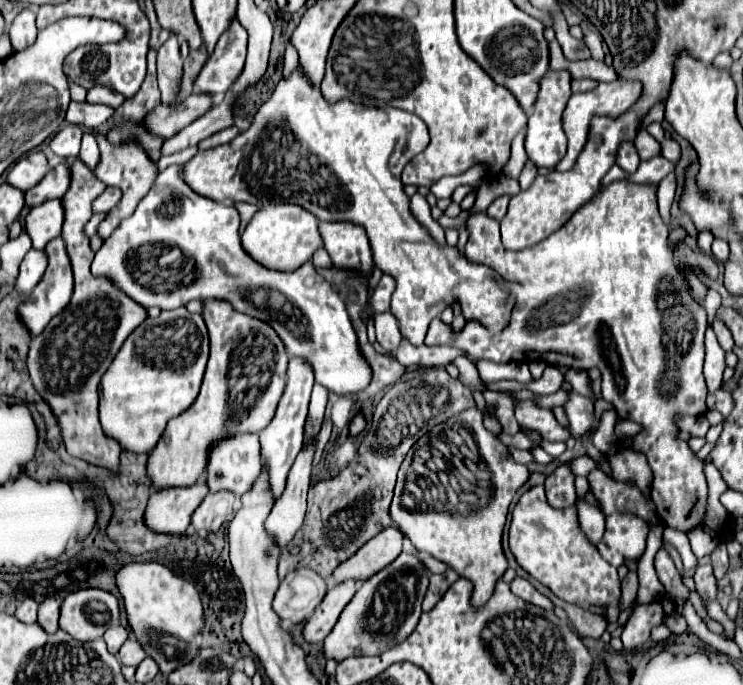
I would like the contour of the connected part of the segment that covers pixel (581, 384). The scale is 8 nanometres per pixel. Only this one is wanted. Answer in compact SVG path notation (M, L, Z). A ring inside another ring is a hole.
M571 369L571 371L567 371L567 381L571 383L571 389L573 389L575 393L581 393L581 395L585 395L585 397L591 399L591 389L589 389L587 371Z

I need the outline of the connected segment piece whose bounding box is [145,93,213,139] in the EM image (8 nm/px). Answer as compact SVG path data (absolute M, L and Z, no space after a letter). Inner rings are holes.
M193 93L187 101L179 105L157 105L147 115L147 127L155 135L163 135L165 139L173 137L179 129L205 115L213 107L213 97L209 93Z

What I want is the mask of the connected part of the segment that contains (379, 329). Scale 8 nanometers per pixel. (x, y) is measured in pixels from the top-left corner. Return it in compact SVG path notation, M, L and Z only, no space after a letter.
M379 313L375 315L375 333L377 333L377 343L387 351L393 353L399 343L401 343L401 333L399 325L393 313Z

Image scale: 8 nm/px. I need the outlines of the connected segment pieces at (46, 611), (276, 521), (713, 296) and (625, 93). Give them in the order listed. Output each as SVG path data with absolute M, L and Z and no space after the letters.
M47 597L41 607L39 607L39 625L47 629L47 633L55 633L59 629L59 611L61 611L61 601L55 597Z
M317 435L309 437L305 441L305 447L299 451L299 455L289 471L287 487L285 487L283 495L275 501L271 513L265 521L267 531L273 537L279 537L279 547L285 547L303 525L307 491L309 491L311 471L313 471L315 445L317 445Z
M709 287L707 291L707 297L705 298L703 306L707 312L707 316L709 317L708 323L712 325L715 319L716 311L721 306L720 294L711 287Z
M619 79L619 81L613 81L613 83L599 83L593 91L587 91L587 93L581 93L581 95L573 95L569 99L569 105L567 105L567 111L563 111L563 131L569 139L569 147L567 147L567 155L563 157L563 161L555 167L557 171L564 172L570 170L575 162L579 153L583 151L585 143L587 143L587 135L589 135L589 129L591 129L591 119L593 117L619 117L623 115L627 109L631 109L635 105L635 101L641 97L641 83L639 81L625 81L625 79Z

